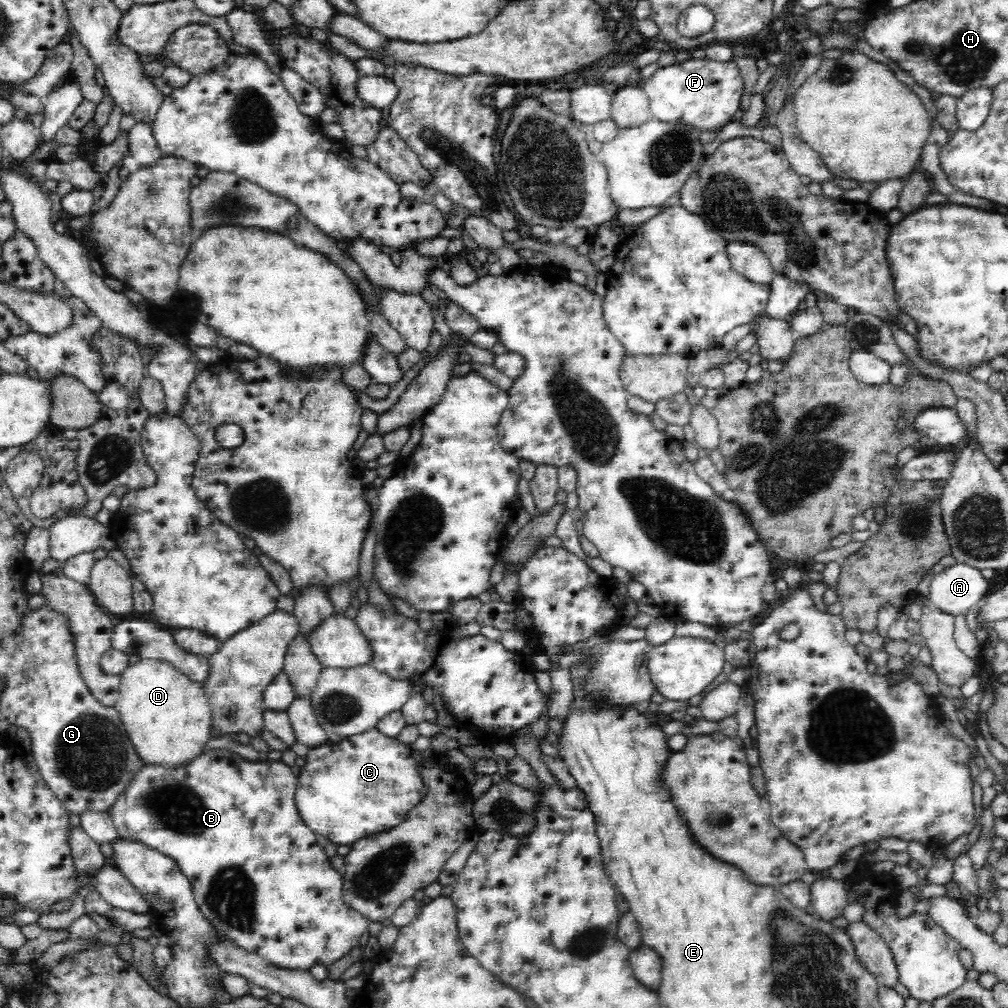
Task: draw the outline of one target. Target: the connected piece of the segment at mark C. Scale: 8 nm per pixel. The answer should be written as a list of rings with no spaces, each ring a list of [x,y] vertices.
[[[376,726],[367,730],[365,733],[354,735],[353,737],[342,738],[337,743],[326,742],[319,747],[310,748],[305,760],[306,765],[302,767],[299,777],[297,778],[297,789],[295,792],[295,803],[302,817],[302,820],[314,831],[327,838],[328,842],[337,845],[352,846],[354,842],[362,841],[365,838],[382,834],[383,831],[389,831],[391,827],[398,826],[399,823],[407,817],[407,814],[425,797],[426,785],[420,775],[421,768],[417,766],[416,760],[412,757],[411,747],[400,742],[396,737],[390,738]]]

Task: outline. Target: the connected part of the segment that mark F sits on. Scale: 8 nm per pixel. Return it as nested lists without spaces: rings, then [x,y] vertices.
[[[708,57],[660,67],[641,85],[649,98],[651,118],[660,122],[685,123],[710,133],[720,132],[738,112],[743,89],[740,69],[734,60],[716,62]]]

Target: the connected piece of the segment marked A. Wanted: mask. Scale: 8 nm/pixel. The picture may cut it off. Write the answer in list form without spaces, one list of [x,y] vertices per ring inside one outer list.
[[[957,563],[934,574],[928,600],[940,611],[952,615],[965,615],[982,596],[988,594],[988,580],[977,568]]]

